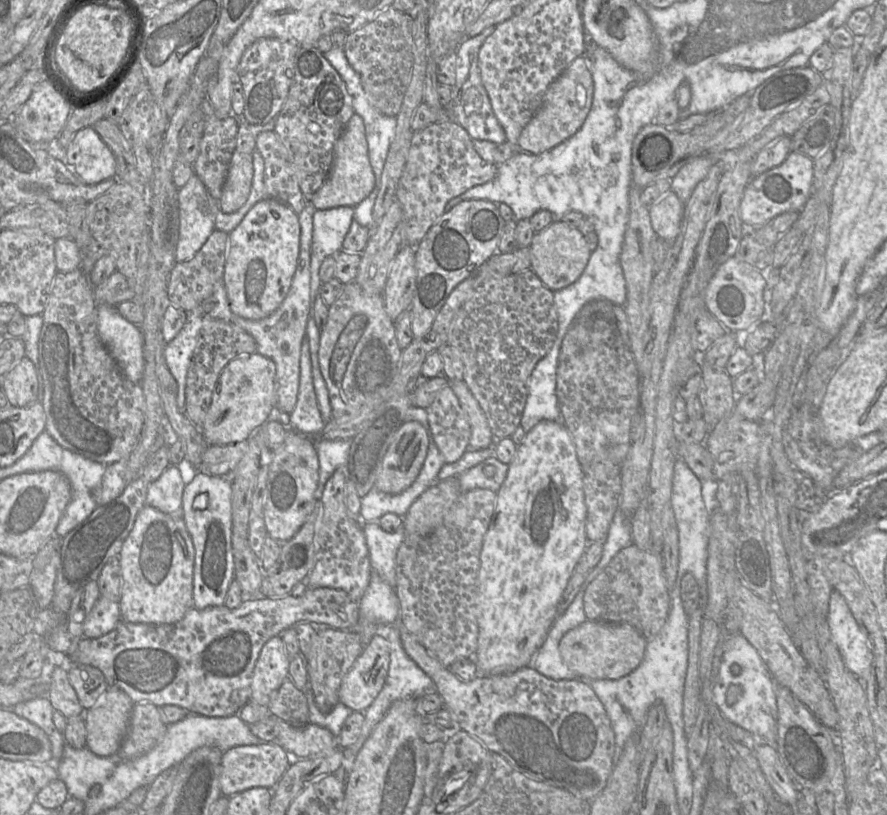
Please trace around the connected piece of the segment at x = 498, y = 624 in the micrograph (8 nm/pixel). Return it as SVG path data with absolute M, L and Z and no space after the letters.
M541 421L517 446L483 539L476 596L478 646L473 656L480 675L510 674L529 667L556 619L562 594L585 552L586 517L582 467L572 438L564 424Z

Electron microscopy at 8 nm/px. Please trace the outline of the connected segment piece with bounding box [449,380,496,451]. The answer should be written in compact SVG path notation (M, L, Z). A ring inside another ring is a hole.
M463 380L450 381L449 387L453 390L469 420L471 436L467 450L477 451L489 447L496 439L491 433L484 412L466 383Z

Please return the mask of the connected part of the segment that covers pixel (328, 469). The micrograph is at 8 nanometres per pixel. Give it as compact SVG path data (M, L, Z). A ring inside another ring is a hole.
M322 438L315 441L319 461L317 492L320 492L321 497L324 486L333 473L339 468L345 468L351 441L352 439L327 440Z

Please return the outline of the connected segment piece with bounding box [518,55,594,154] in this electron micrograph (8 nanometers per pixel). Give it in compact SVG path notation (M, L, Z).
M581 55L575 58L546 89L539 109L519 136L520 151L541 154L573 136L581 128L590 111L593 91L594 83L589 64L585 56Z

